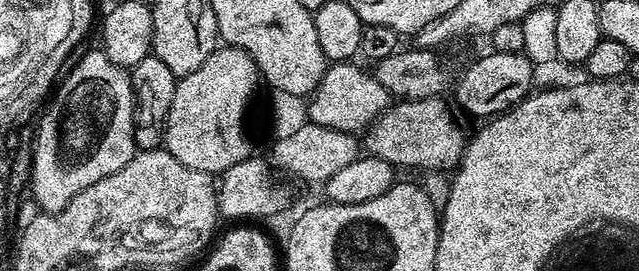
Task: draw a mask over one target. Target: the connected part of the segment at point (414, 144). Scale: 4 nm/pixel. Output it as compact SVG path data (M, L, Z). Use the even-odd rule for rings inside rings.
M435 97L395 102L369 128L365 136L367 139L364 139L365 150L388 161L395 169L419 167L422 171L449 172L457 168L468 139L465 134L462 136L461 125L454 120L443 99Z

